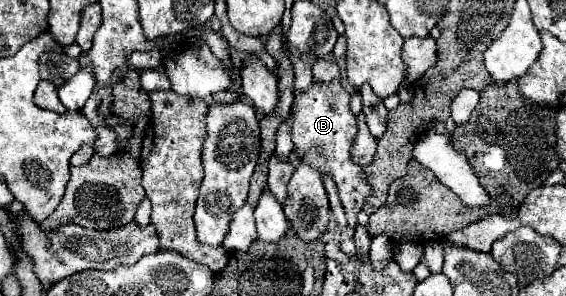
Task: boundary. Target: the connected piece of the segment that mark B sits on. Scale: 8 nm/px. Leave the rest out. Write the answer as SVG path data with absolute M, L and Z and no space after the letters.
M336 78L332 82L312 82L306 90L294 92L294 102L290 110L290 134L294 152L300 162L314 166L322 176L328 174L340 194L348 224L356 226L356 214L362 210L366 198L370 196L370 182L366 174L362 174L362 166L352 160L352 146L358 134L358 118L348 108L350 94L342 88L342 82Z

